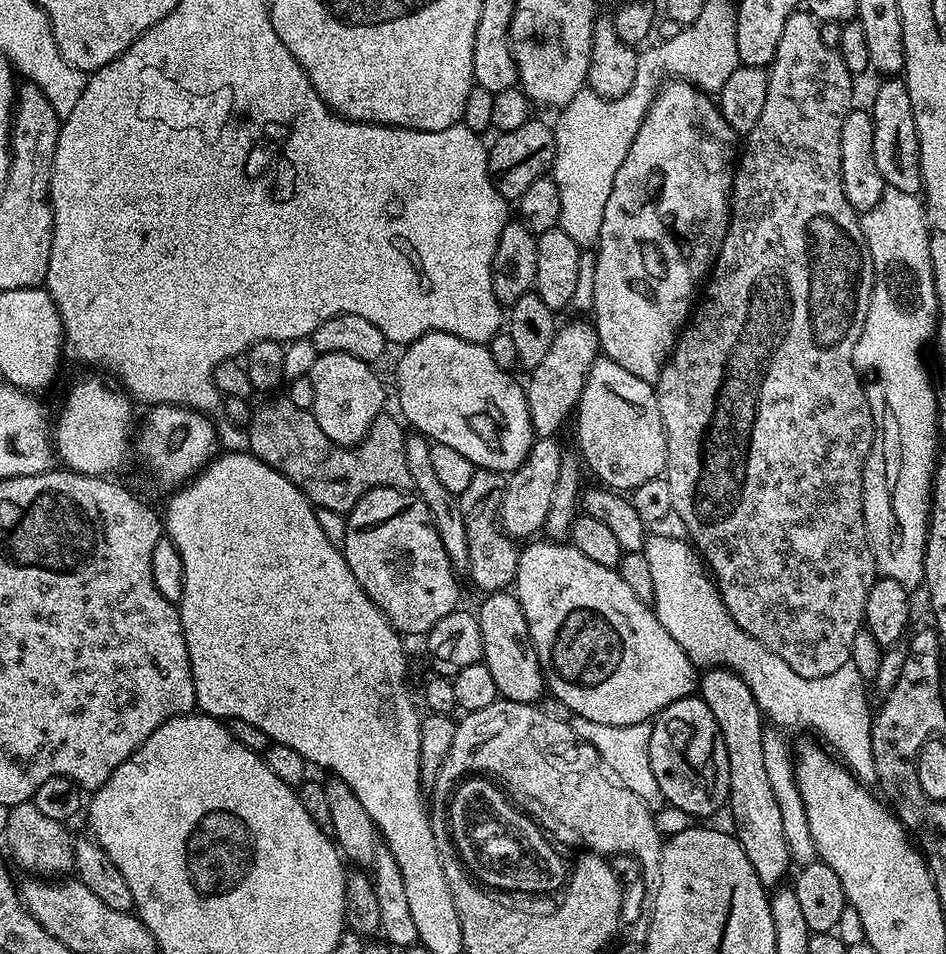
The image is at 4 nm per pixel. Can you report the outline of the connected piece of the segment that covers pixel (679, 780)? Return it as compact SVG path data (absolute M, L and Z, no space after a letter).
M699 695L682 698L663 708L655 717L650 734L650 766L654 769L654 778L658 778L658 787L662 789L665 801L688 816L712 816L720 807L723 809L727 805L730 762L726 758L726 742L722 742L718 722L714 722L714 714L710 714L710 706L706 706Z

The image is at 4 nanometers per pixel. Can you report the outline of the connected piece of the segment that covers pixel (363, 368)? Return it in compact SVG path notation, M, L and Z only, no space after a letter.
M322 352L307 374L310 382L314 382L312 416L322 426L322 434L343 448L359 444L374 418L385 411L384 384L376 377L376 370L373 365L362 362L362 358L354 358L354 354Z

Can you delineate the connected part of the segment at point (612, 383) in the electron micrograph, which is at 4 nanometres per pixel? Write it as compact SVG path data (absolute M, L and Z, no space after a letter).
M597 358L594 366L590 366L590 374L580 395L580 403L576 406L576 440L578 452L583 463L597 476L601 485L613 490L631 490L642 486L642 482L650 482L656 476L664 476L668 467L668 447L662 414L658 410L656 390L642 378L630 374L630 370L622 370L618 362L607 358Z

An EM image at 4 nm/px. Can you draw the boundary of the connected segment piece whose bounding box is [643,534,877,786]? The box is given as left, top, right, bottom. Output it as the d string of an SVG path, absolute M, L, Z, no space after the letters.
M649 535L643 554L646 562L650 562L650 574L654 577L652 601L658 622L670 630L670 638L686 650L697 669L719 666L738 674L738 678L750 686L750 694L754 694L760 711L773 725L817 732L812 734L839 757L861 784L877 783L872 749L874 712L871 707L868 709L866 681L858 674L858 666L851 663L838 666L834 674L822 678L802 678L802 674L794 674L778 654L758 642L758 638L743 632L738 622L734 622L703 559L687 539Z

